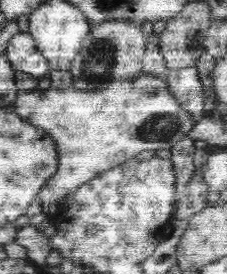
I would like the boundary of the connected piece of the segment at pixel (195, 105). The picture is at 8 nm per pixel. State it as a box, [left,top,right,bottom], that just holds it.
[167,65,204,120]

